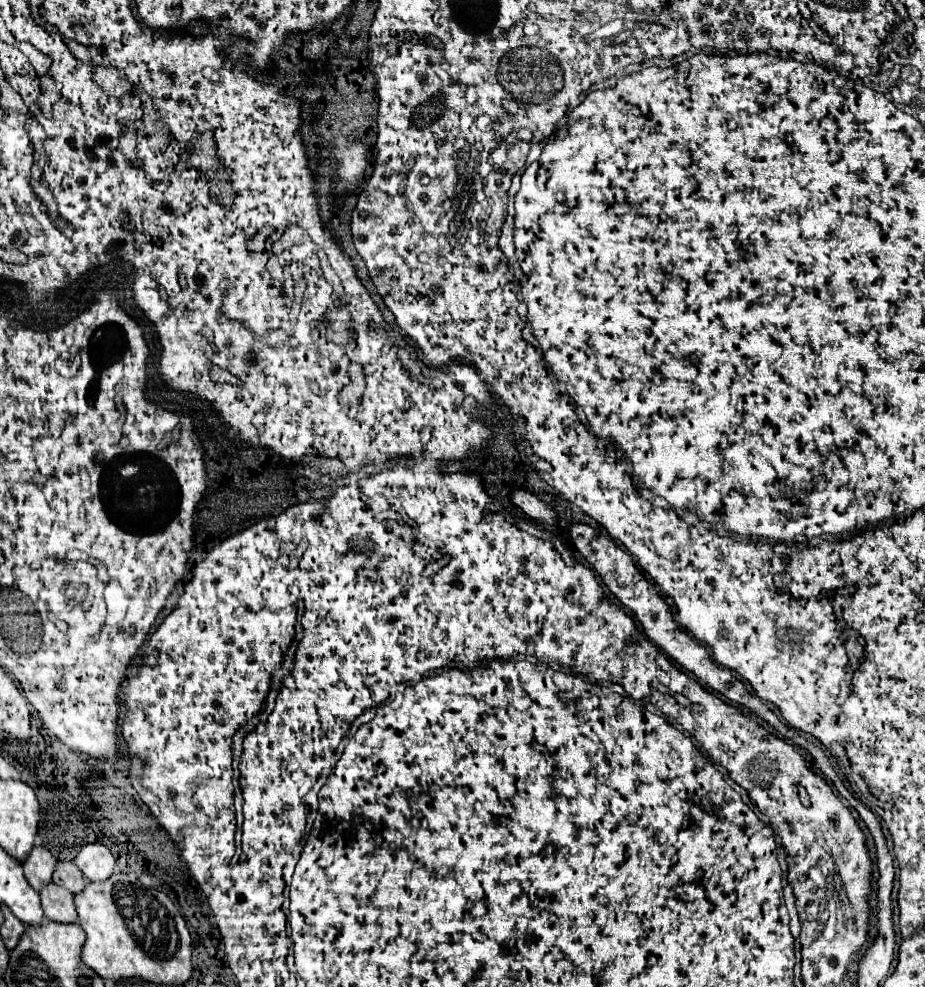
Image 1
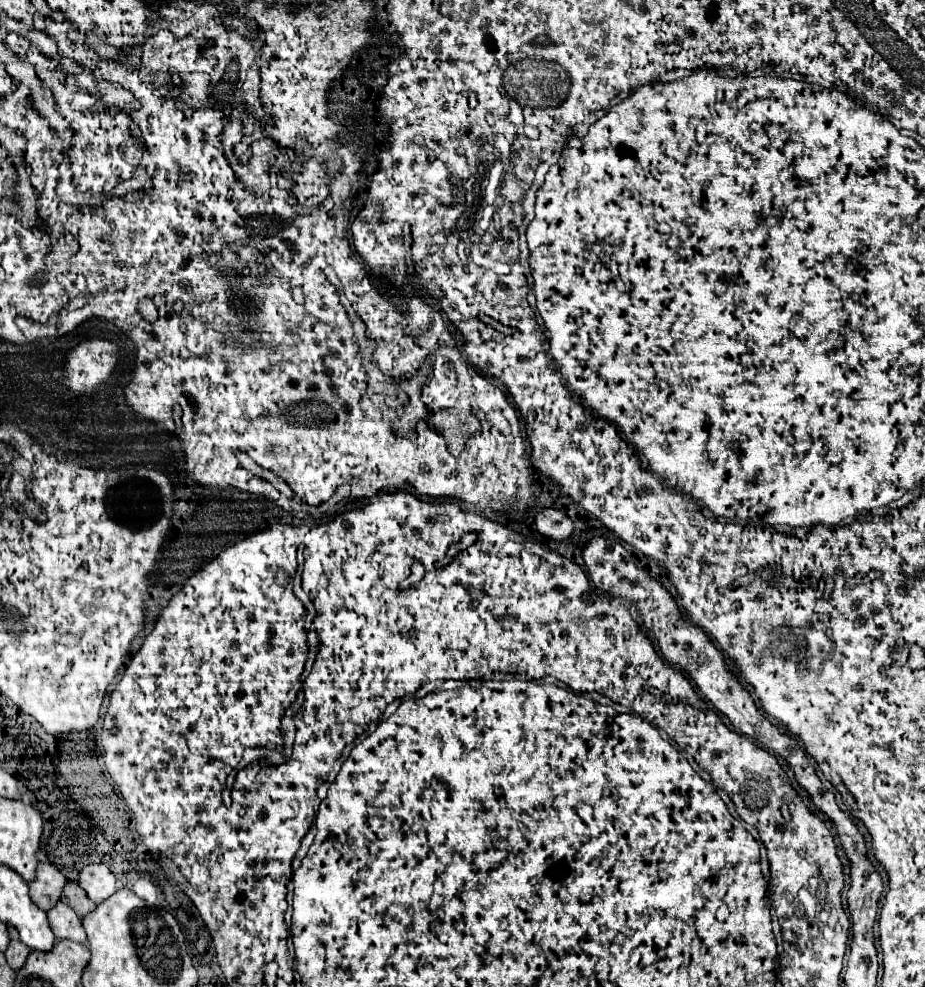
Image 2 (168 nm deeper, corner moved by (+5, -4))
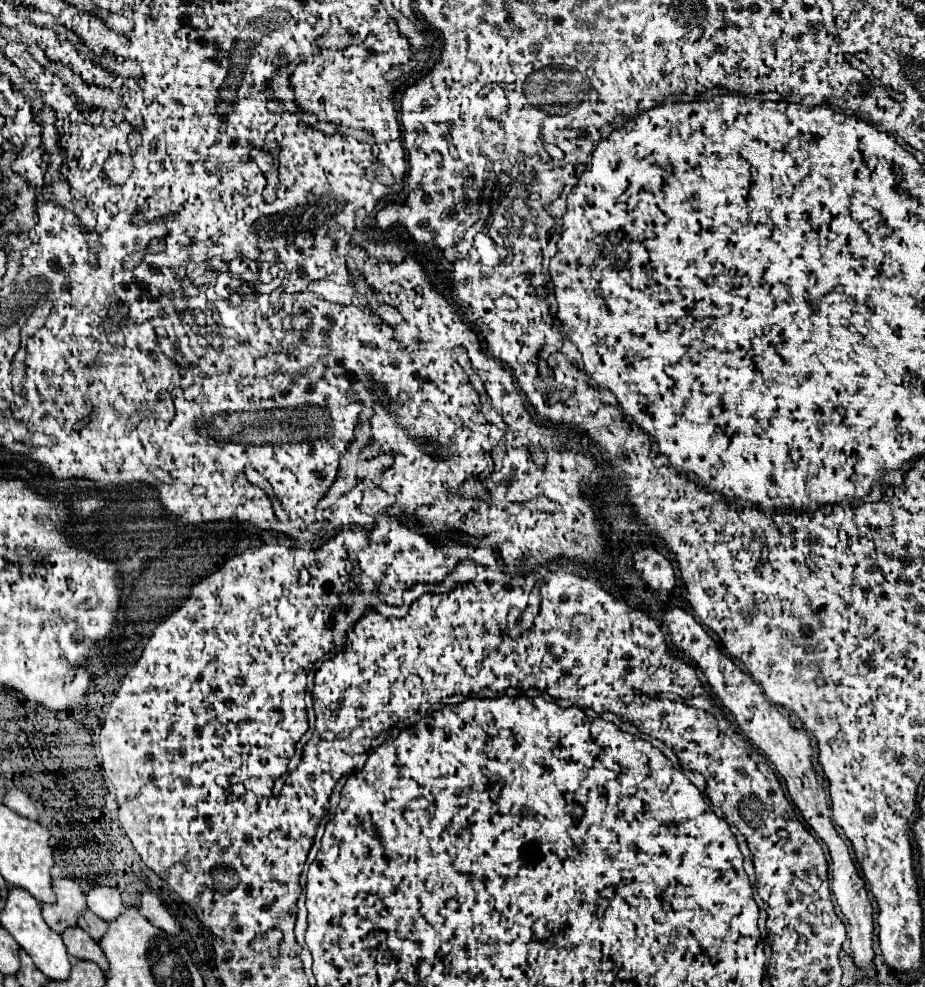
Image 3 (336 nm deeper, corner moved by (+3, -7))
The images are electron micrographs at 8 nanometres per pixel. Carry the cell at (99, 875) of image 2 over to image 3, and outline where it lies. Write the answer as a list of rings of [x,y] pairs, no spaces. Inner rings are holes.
[[[92,886],[86,896],[88,908],[106,922],[118,918],[124,912],[124,904],[116,886]]]

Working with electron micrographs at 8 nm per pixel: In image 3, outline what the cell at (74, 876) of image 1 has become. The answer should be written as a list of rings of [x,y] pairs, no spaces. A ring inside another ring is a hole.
[[[84,910],[82,914],[80,914],[80,920],[78,920],[78,926],[82,928],[82,930],[86,930],[96,942],[100,940],[100,936],[106,932],[106,928],[108,928],[108,924],[106,924],[106,920],[100,920],[94,912],[90,912],[90,910]]]

